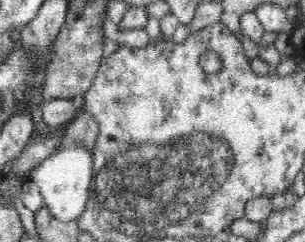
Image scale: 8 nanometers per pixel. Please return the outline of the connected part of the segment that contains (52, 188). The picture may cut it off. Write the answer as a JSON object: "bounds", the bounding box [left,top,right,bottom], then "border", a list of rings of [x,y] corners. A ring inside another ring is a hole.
{"bounds":[29,139,93,222],"border":[[[67,139],[66,146],[64,149],[59,147],[57,154],[43,160],[39,168],[31,172],[29,182],[40,190],[44,206],[55,218],[61,222],[76,222],[87,206],[93,177],[93,155],[78,141]]]}

